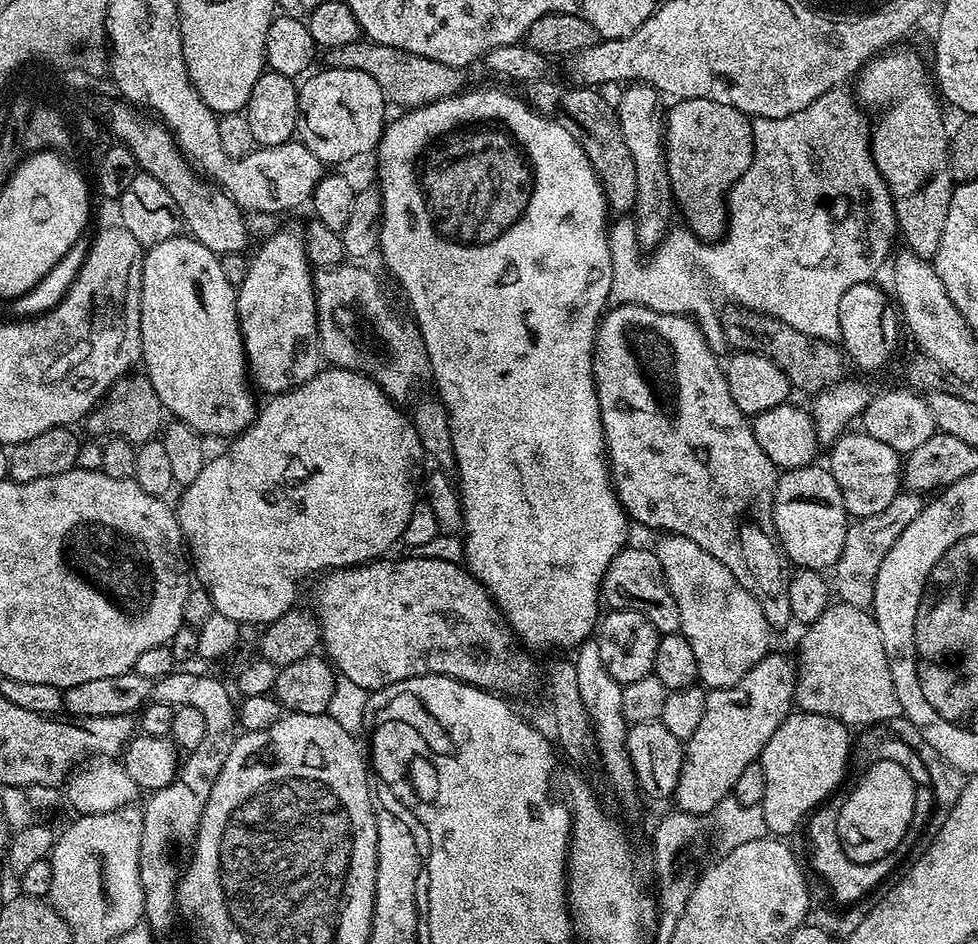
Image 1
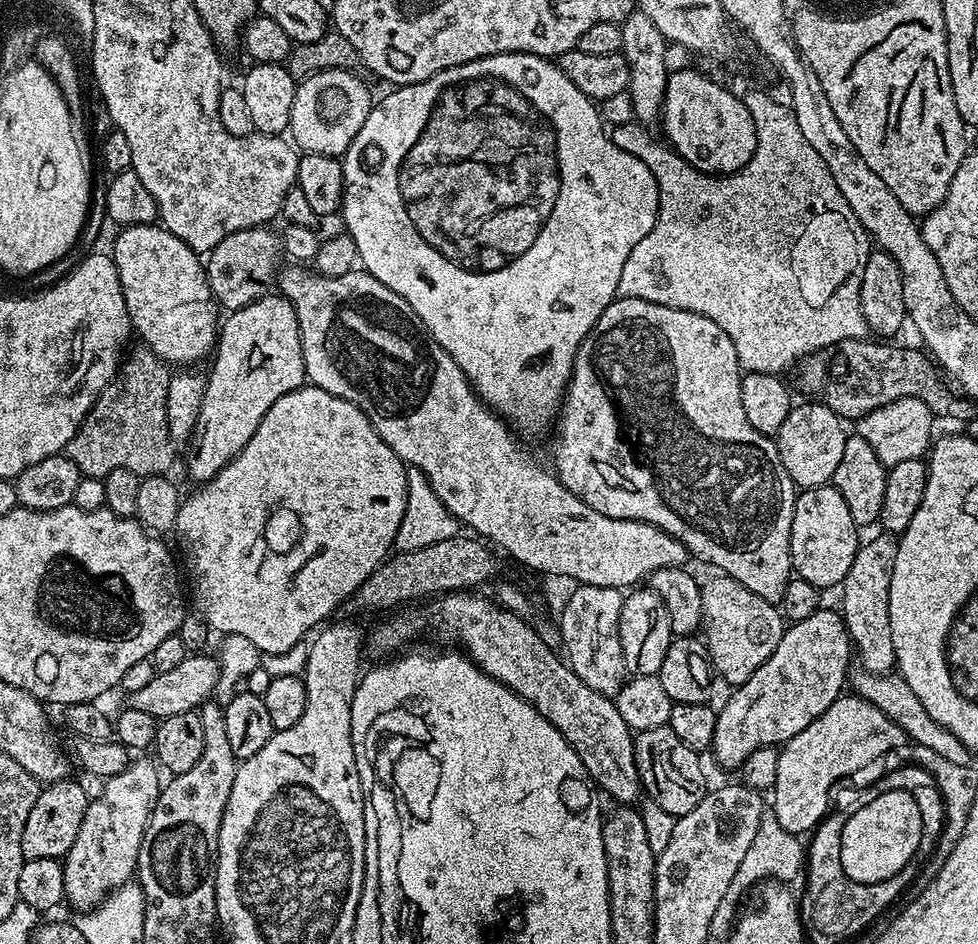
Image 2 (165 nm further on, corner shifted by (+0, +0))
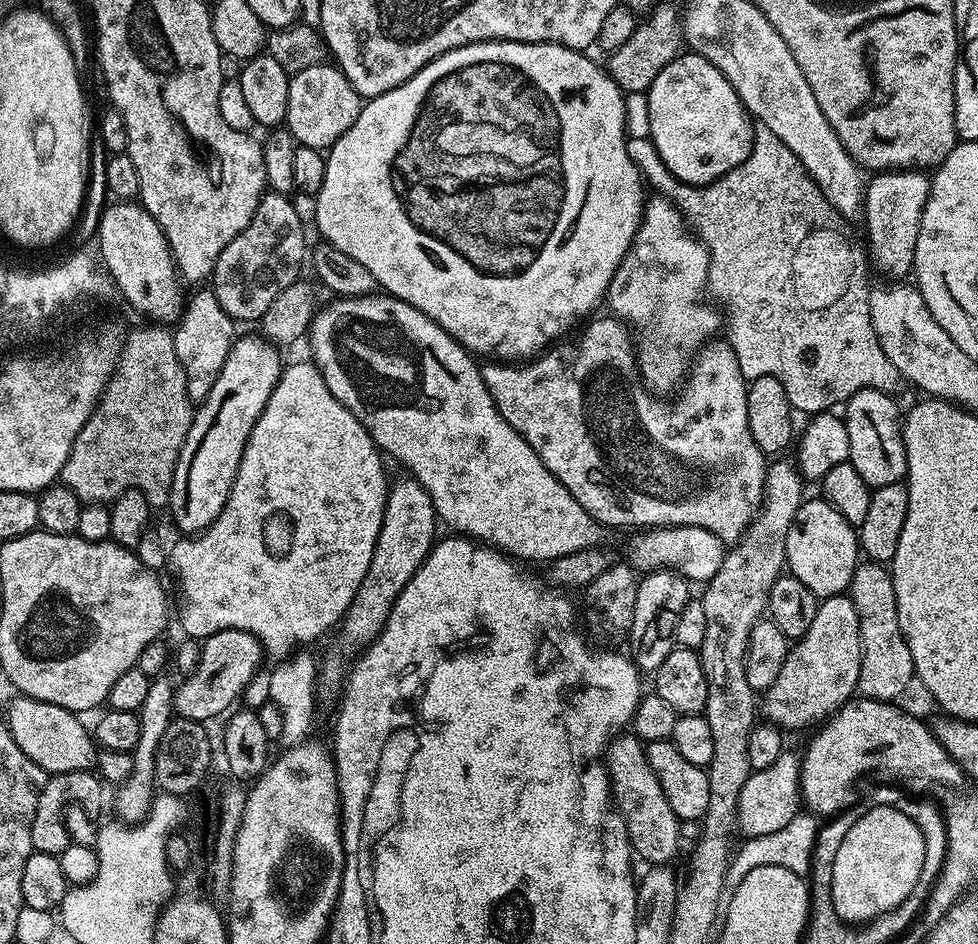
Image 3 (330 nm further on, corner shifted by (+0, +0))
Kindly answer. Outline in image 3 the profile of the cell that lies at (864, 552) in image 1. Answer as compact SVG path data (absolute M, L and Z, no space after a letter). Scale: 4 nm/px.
M860 562L856 565L856 573L852 576L850 595L858 610L858 626L860 627L860 673L856 683L859 695L869 700L885 702L899 701L899 696L914 684L914 669L910 658L910 646L898 626L898 602L894 598L892 573L883 563Z

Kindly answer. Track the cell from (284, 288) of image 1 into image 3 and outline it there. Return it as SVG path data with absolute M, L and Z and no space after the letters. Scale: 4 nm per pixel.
M259 335L244 336L233 343L230 354L226 358L226 366L222 366L222 374L218 374L218 382L206 394L206 398L199 401L198 407L192 414L190 434L186 434L186 442L180 451L178 466L174 470L172 483L172 520L181 528L184 534L199 534L207 530L222 514L228 501L230 490L234 486L234 478L238 474L238 466L242 462L242 454L274 386L280 380L282 363L275 345L261 340Z

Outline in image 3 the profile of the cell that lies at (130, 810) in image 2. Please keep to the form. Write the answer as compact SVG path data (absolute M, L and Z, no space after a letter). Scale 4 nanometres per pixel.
M162 675L152 680L150 690L146 693L146 699L142 701L142 706L138 713L140 717L140 737L138 738L136 751L132 753L134 770L127 783L115 789L116 812L120 815L117 817L123 818L128 822L143 820L148 815L148 811L152 805L156 782L154 762L156 761L158 742L162 738L162 734L166 734L166 726L173 720L176 706L176 688L168 679L167 675Z

